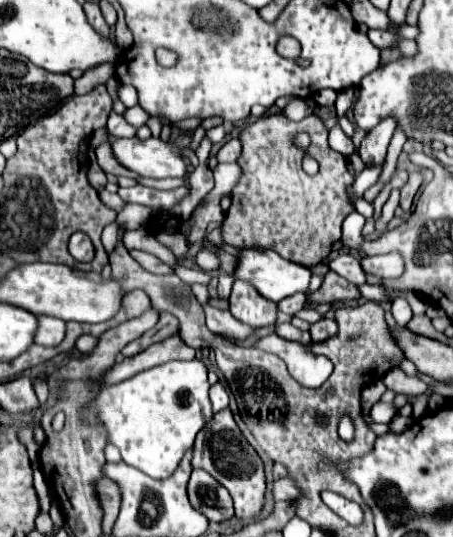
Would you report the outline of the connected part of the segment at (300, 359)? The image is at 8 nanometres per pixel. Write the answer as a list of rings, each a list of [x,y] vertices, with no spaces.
[[[275,333],[253,341],[253,347],[261,349],[265,353],[279,355],[287,363],[289,373],[293,373],[293,379],[297,379],[303,387],[315,389],[315,387],[323,385],[333,371],[333,363],[327,357],[307,353],[305,345],[295,343],[295,341],[291,343],[287,339],[281,339]]]

